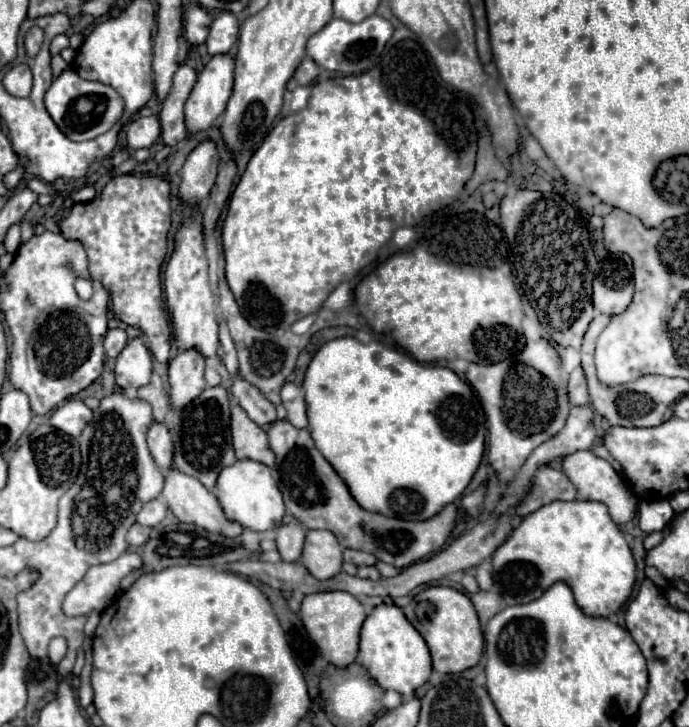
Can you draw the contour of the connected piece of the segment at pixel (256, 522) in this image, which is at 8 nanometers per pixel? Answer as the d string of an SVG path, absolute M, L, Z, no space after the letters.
M237 460L235 464L223 468L219 474L219 480L217 480L215 496L219 498L219 502L225 510L225 516L229 520L239 522L243 528L251 528L255 532L279 528L279 524L285 516L283 496L271 476L271 470L265 464L259 464L253 460Z

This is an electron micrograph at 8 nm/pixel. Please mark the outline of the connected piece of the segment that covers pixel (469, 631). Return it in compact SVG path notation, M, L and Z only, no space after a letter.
M431 586L419 592L409 602L409 606L403 608L403 612L405 618L427 642L433 658L433 670L443 674L457 674L467 668L473 668L481 660L483 632L471 600L463 592L447 586Z

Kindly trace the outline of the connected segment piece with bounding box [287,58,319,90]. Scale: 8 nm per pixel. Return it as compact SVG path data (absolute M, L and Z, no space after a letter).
M305 58L297 68L297 72L293 74L293 78L289 80L287 88L295 90L297 86L309 86L317 76L319 76L319 66L311 58Z

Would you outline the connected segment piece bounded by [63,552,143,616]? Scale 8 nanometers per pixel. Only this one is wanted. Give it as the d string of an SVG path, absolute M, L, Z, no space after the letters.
M125 552L109 564L89 568L83 580L65 596L63 612L67 616L85 616L93 610L103 612L113 602L121 578L137 568L143 568L137 552Z

